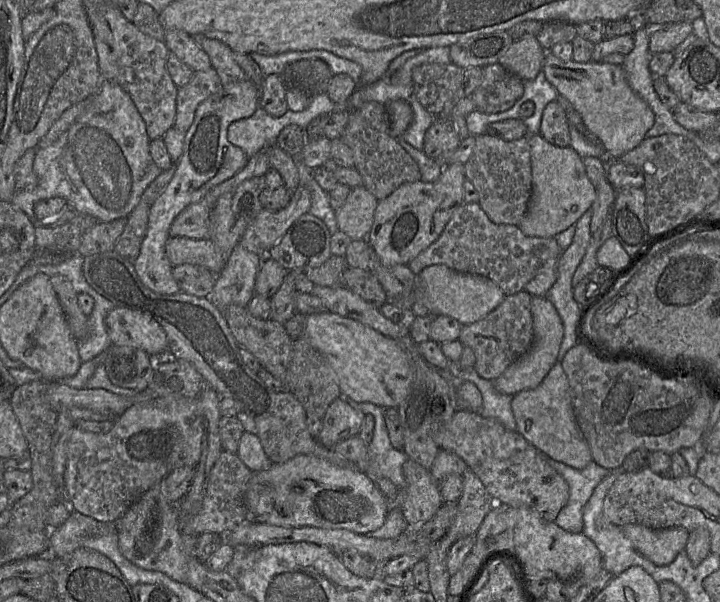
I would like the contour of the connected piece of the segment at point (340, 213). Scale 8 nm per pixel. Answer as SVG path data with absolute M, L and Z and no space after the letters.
M364 185L352 188L343 206L335 212L339 230L352 240L365 240L368 243L378 202Z

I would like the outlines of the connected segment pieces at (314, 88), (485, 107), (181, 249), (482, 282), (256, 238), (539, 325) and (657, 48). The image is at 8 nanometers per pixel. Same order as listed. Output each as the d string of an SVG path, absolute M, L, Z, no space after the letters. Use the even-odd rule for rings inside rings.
M314 59L292 62L280 74L286 89L299 88L312 96L326 93L333 76L327 63Z
M500 63L483 67L481 83L471 93L476 110L495 114L510 109L524 92L524 81Z
M170 237L165 248L173 267L182 264L200 265L218 275L226 265L219 249L209 238Z
M443 264L427 266L417 274L413 294L416 293L416 289L418 289L419 297L429 307L431 312L437 315L452 317L463 325L472 324L485 318L498 307L505 298L503 291L491 279L481 275L458 272Z
M298 185L285 208L277 211L263 209L248 225L239 244L250 252L267 256L294 222L309 211L310 206L310 191Z
M532 296L531 313L533 318L534 341L531 348L515 360L494 381L495 388L508 395L534 389L543 381L557 362L557 356L563 340L564 326L555 306L545 297Z
M692 22L665 23L651 28L649 51L652 54L672 52L693 32Z

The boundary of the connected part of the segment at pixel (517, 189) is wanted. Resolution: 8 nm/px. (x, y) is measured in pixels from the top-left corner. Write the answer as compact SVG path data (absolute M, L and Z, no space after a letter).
M486 133L476 136L474 151L464 164L465 176L479 194L478 204L495 224L518 226L532 194L530 145L527 135L507 141Z

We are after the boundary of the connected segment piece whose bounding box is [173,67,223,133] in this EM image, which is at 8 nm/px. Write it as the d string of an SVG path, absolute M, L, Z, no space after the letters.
M213 67L193 71L190 81L178 88L173 127L186 133L194 121L198 105L209 96L221 91L222 87L220 77Z

